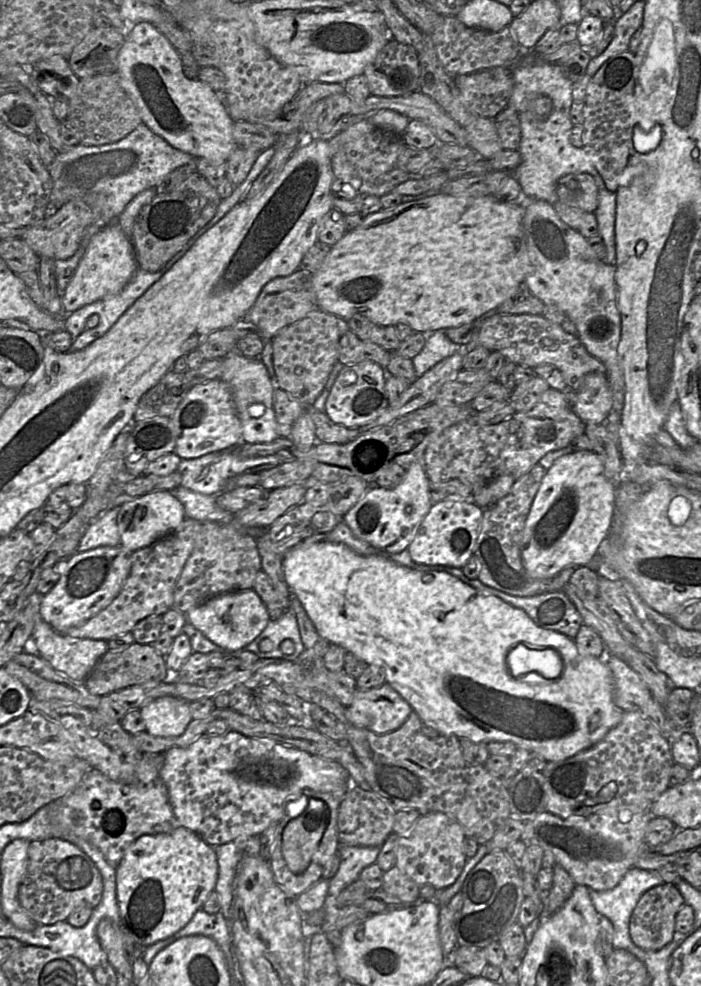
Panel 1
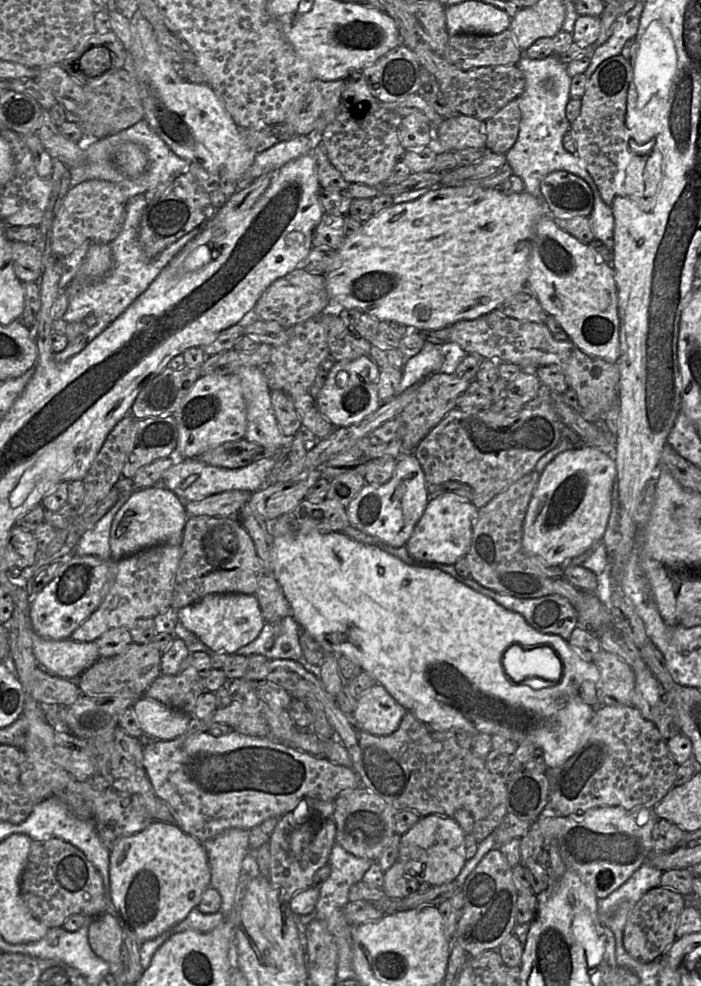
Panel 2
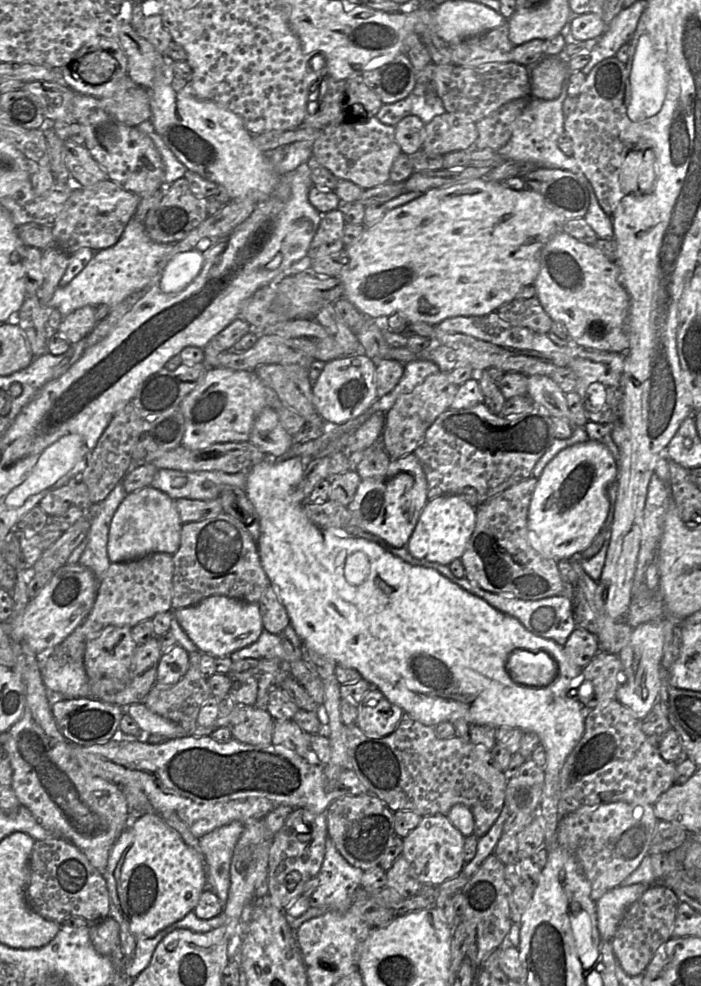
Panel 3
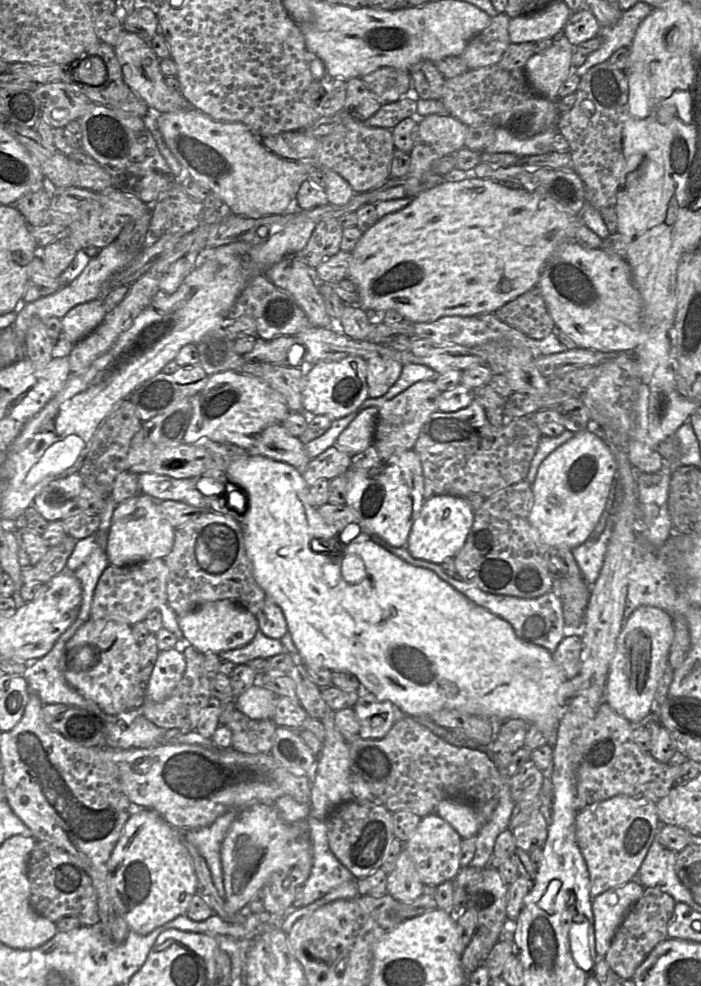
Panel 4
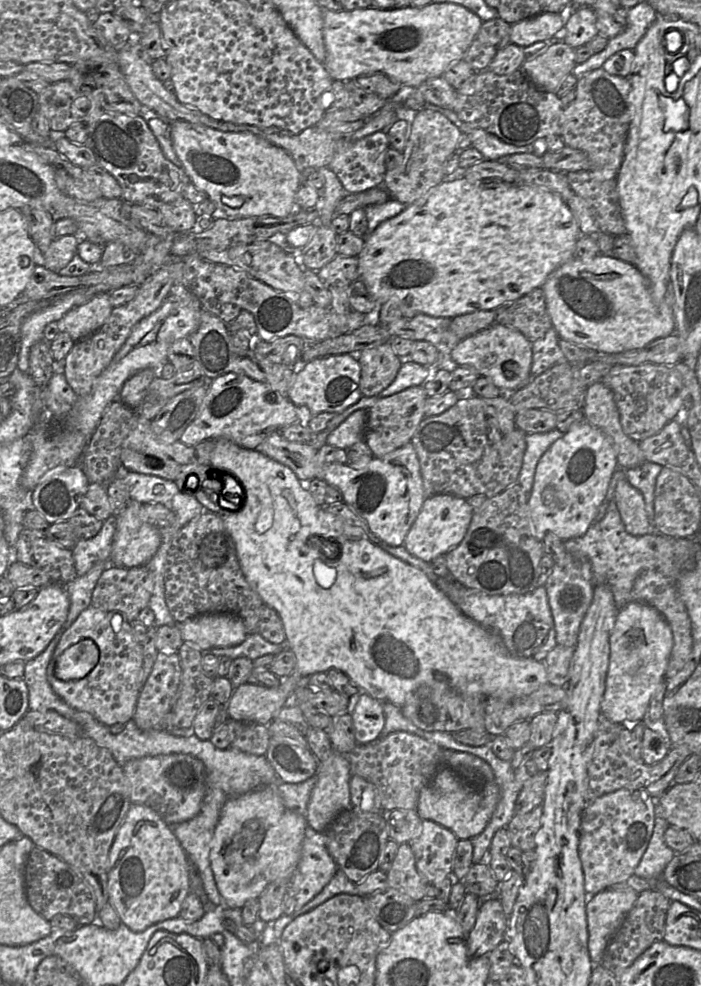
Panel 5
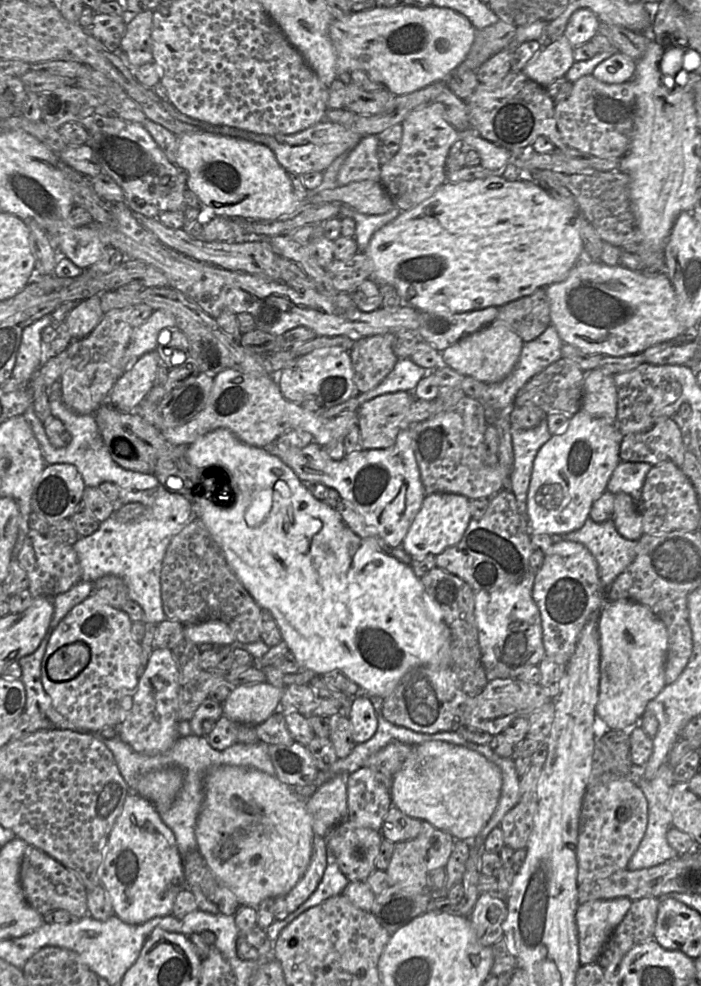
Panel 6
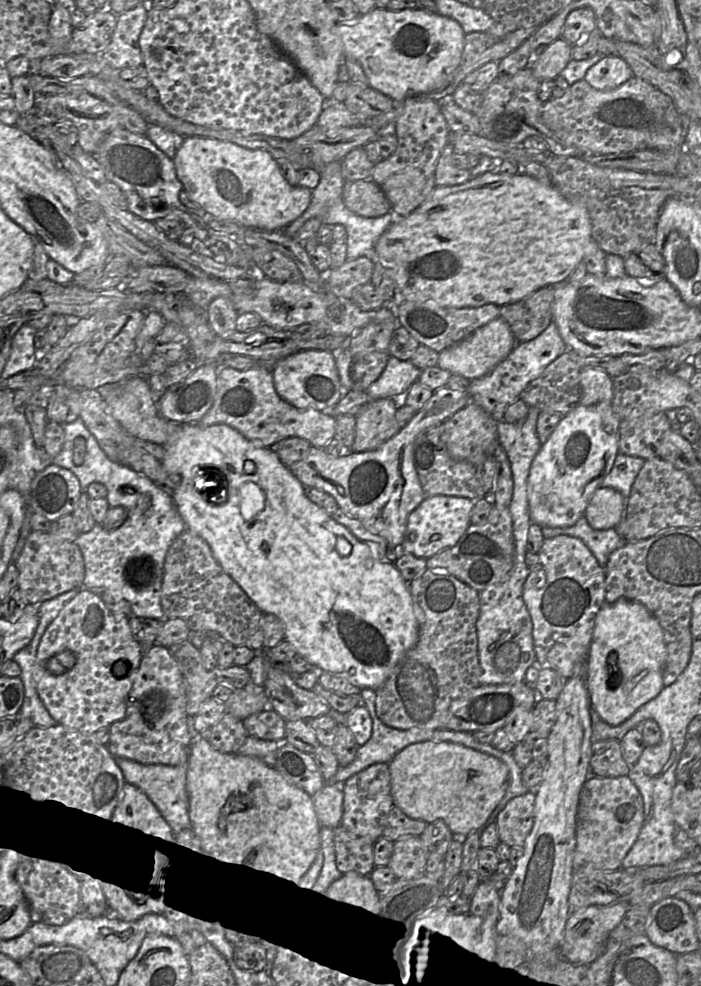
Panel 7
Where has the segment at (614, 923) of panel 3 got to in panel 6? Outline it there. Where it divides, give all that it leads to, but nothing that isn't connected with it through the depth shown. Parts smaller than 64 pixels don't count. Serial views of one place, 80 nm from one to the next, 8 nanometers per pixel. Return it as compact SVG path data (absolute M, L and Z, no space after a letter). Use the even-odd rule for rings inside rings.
M619 897L578 906L575 921L581 965L597 963L608 939L628 912L632 900Z

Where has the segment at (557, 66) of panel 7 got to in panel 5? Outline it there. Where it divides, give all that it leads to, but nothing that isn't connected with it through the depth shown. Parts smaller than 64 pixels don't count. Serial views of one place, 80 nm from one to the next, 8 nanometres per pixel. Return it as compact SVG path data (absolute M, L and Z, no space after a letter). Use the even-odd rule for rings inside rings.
M559 41L546 46L533 59L524 61L521 70L535 86L557 94L562 81L575 65L575 49Z

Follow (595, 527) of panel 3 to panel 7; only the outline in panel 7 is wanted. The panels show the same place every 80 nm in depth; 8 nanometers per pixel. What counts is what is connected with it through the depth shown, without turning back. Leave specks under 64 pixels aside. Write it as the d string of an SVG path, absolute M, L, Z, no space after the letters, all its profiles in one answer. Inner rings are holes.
M610 402L591 406L578 404L562 417L552 435L537 452L530 467L527 490L532 523L541 527L562 528L574 525L584 516L591 496L601 487L619 454L619 425L620 419Z

